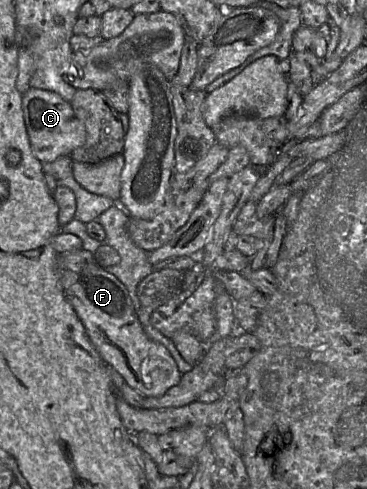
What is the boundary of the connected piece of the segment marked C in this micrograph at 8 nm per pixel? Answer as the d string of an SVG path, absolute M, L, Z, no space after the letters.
M30 87L23 95L24 122L34 156L42 163L53 162L59 157L70 156L86 141L86 129L77 118L70 102L59 94Z

